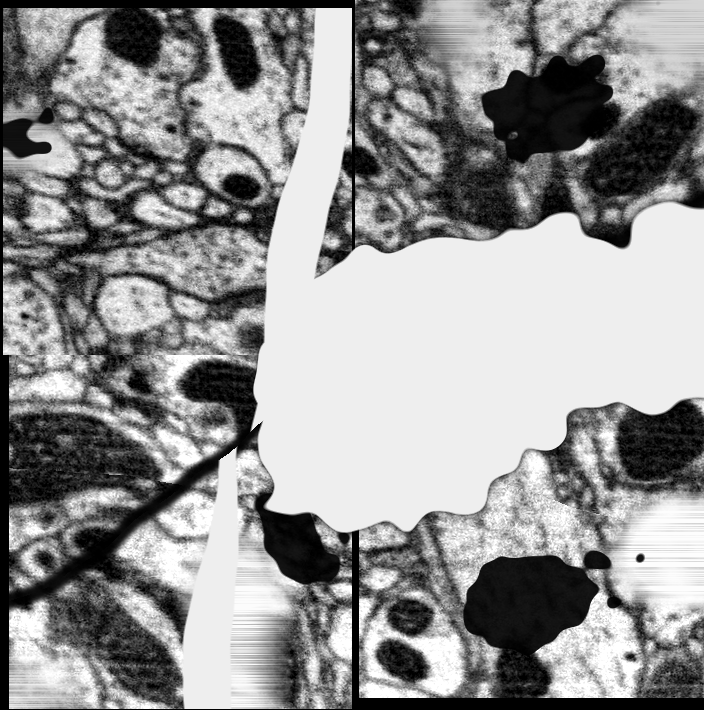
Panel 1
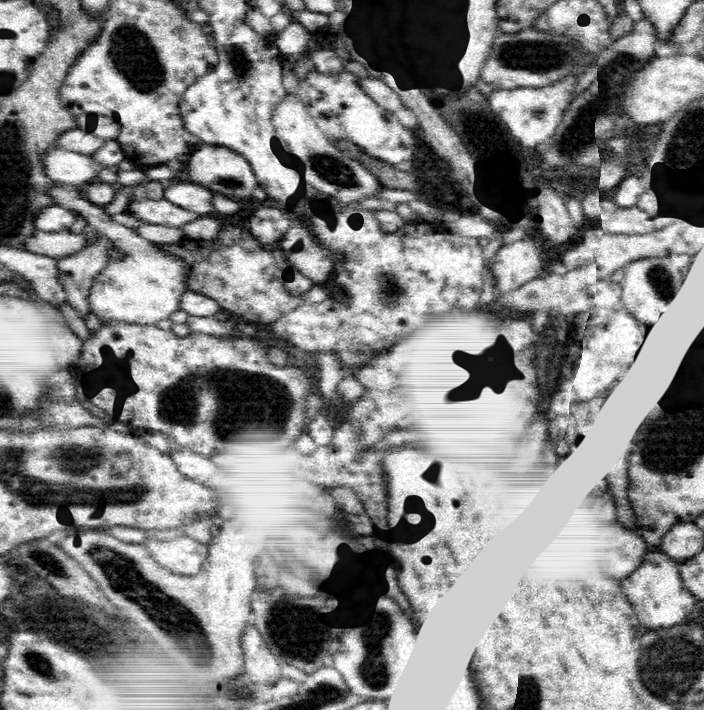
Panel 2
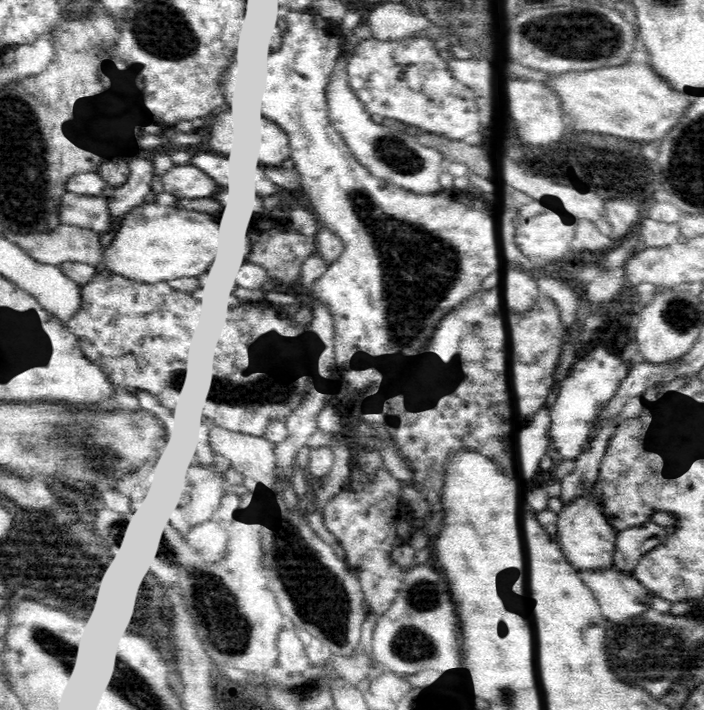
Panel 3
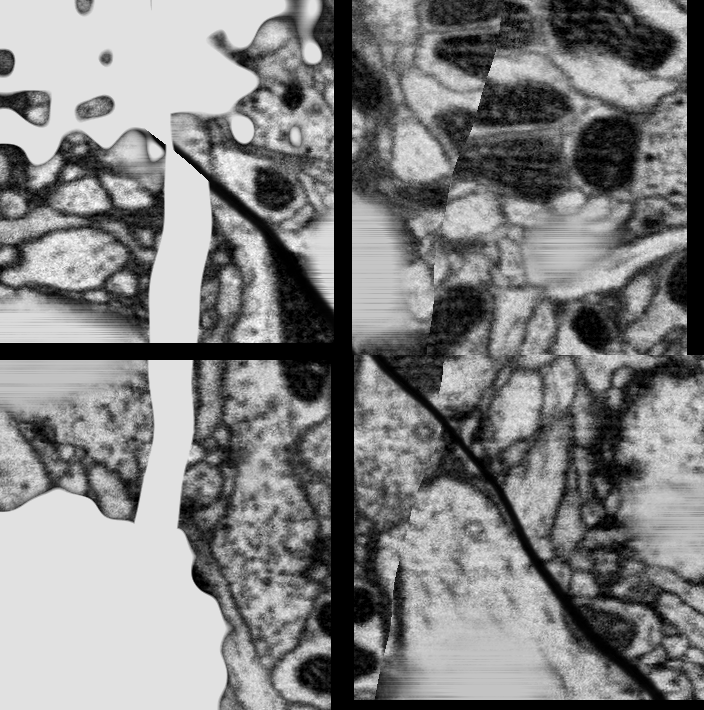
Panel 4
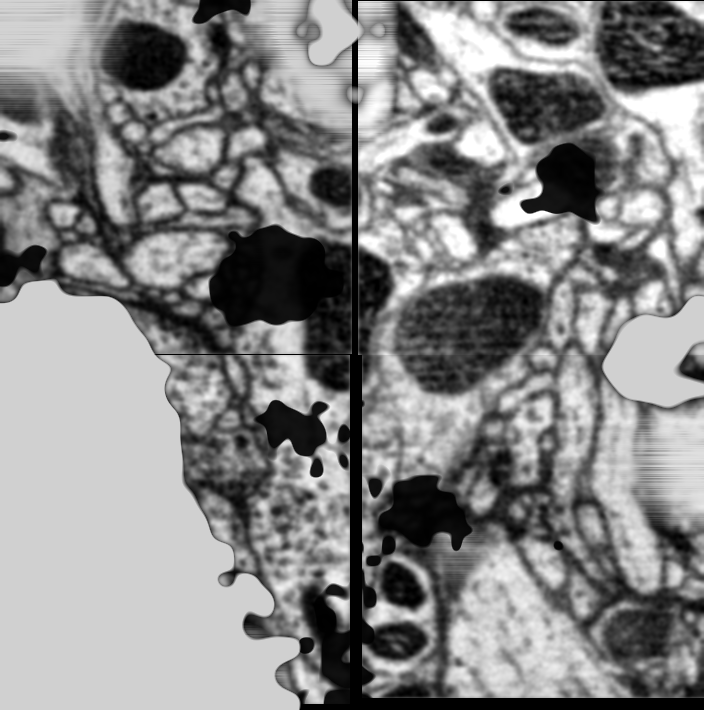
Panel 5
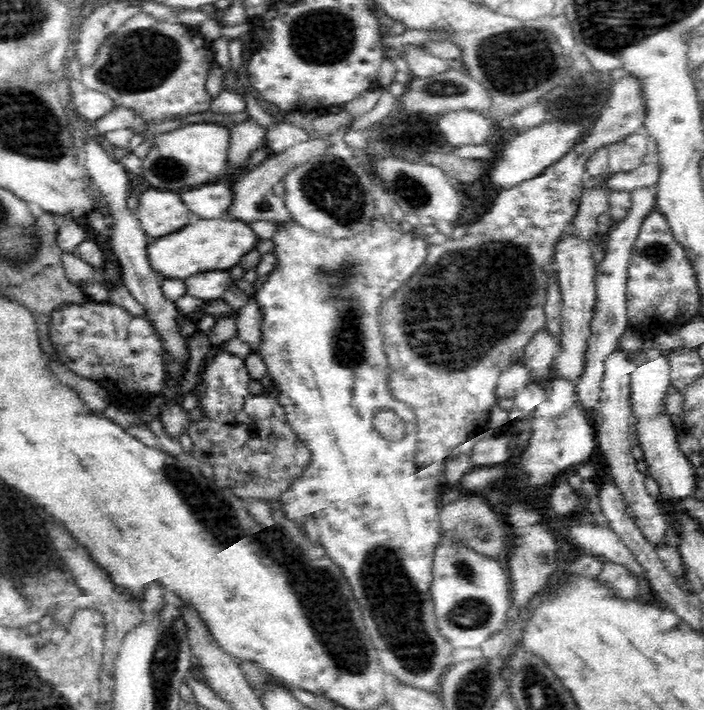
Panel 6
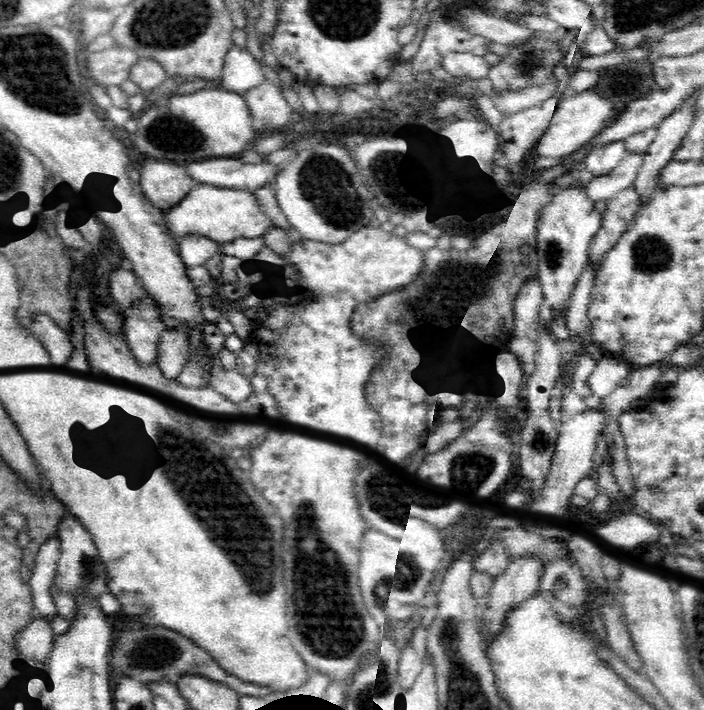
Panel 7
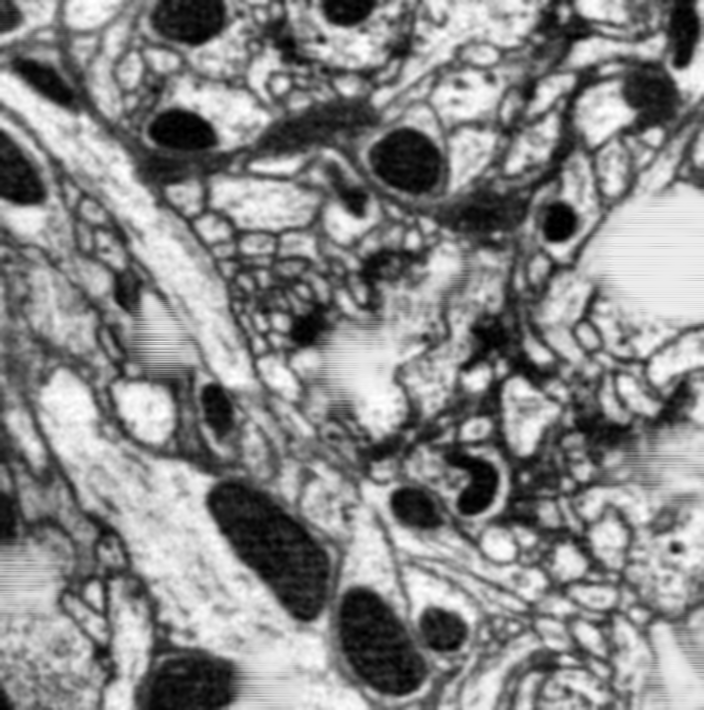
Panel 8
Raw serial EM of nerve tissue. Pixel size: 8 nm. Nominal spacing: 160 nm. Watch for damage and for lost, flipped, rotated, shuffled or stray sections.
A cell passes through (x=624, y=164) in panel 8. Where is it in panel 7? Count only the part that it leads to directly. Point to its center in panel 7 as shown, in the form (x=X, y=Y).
(x=602, y=160)

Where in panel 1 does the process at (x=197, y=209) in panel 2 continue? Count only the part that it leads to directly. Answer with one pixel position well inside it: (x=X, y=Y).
(x=188, y=197)

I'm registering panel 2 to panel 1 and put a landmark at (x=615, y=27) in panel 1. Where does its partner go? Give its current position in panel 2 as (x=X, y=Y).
(x=555, y=9)

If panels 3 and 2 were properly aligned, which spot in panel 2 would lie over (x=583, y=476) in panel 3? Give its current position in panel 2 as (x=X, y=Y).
(x=619, y=483)

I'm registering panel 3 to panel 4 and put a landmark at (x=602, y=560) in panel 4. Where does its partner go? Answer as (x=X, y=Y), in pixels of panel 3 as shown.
(x=668, y=573)

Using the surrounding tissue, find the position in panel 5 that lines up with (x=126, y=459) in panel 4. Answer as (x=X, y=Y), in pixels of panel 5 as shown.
(x=198, y=433)

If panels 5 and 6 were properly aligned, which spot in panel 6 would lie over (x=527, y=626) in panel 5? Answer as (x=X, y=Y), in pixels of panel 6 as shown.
(x=585, y=586)

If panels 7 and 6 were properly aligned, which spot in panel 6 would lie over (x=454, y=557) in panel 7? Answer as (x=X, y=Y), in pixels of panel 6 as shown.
(x=528, y=598)

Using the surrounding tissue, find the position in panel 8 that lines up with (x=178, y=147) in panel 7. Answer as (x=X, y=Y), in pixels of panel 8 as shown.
(x=188, y=140)

